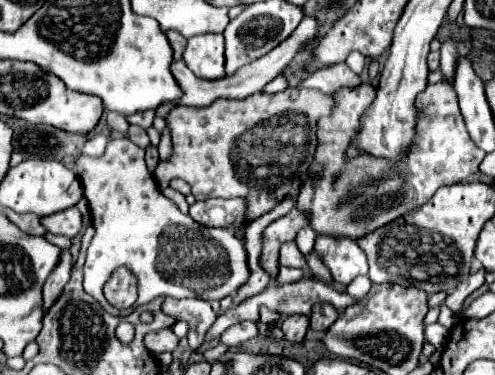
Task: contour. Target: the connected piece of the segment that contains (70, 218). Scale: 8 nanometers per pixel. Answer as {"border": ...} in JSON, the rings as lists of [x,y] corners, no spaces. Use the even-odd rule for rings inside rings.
{"border":[[[72,207],[68,211],[60,211],[56,215],[42,217],[40,223],[46,227],[46,231],[50,231],[54,235],[64,235],[64,237],[70,237],[70,239],[84,229],[82,215],[76,207]]]}

